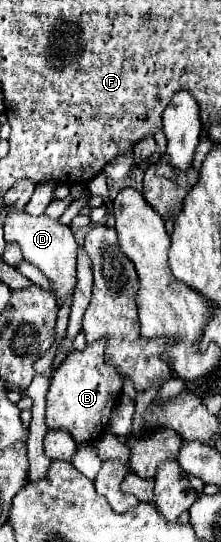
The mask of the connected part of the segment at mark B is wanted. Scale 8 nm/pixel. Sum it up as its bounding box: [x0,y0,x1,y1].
[47,340,123,444]

